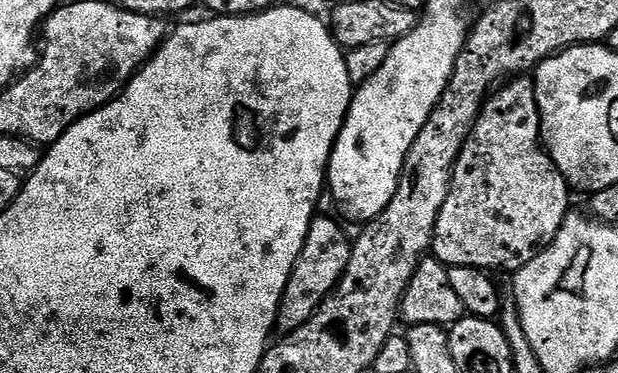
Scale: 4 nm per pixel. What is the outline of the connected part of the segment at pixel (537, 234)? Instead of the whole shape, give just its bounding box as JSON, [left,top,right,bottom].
[430,79,573,274]

